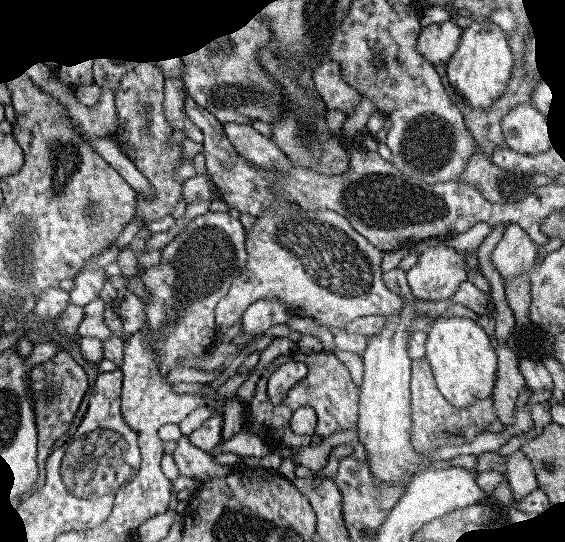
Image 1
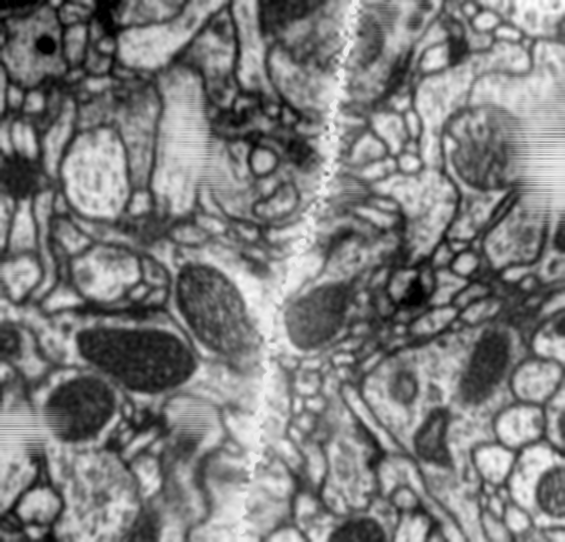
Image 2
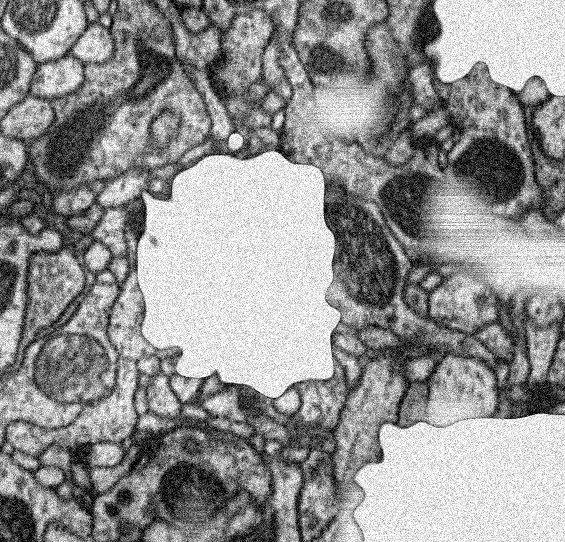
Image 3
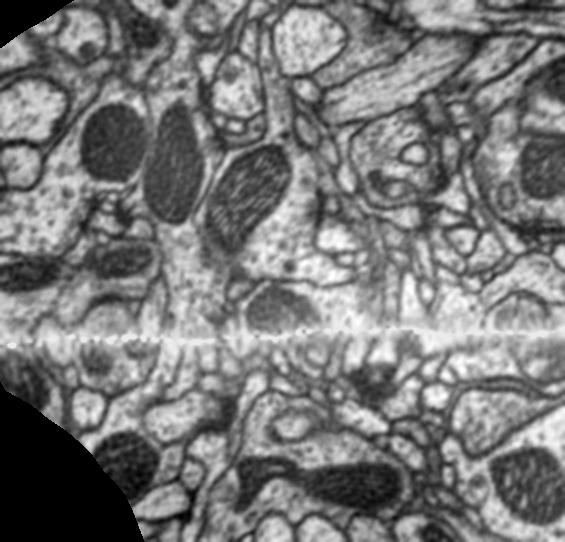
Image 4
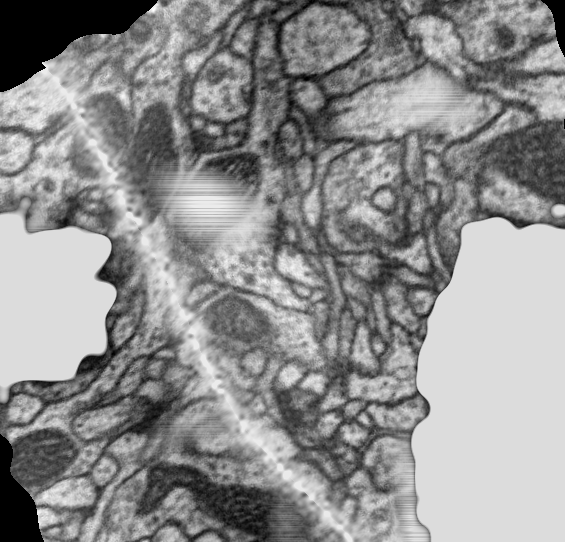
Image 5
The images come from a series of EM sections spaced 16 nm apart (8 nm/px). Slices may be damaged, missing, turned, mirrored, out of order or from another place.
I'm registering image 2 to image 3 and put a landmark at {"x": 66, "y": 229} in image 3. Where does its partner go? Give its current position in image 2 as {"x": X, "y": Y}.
{"x": 494, "y": 284}

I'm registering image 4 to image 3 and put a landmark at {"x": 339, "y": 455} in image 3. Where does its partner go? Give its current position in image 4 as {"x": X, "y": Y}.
{"x": 428, "y": 85}

